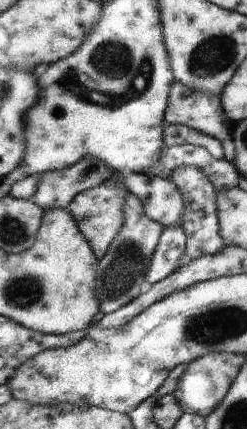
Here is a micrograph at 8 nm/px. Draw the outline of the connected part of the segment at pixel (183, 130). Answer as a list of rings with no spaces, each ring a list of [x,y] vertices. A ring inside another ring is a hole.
[[[166,125],[164,139],[165,147],[193,145],[206,148],[212,157],[224,158],[224,150],[220,140],[185,125]]]

